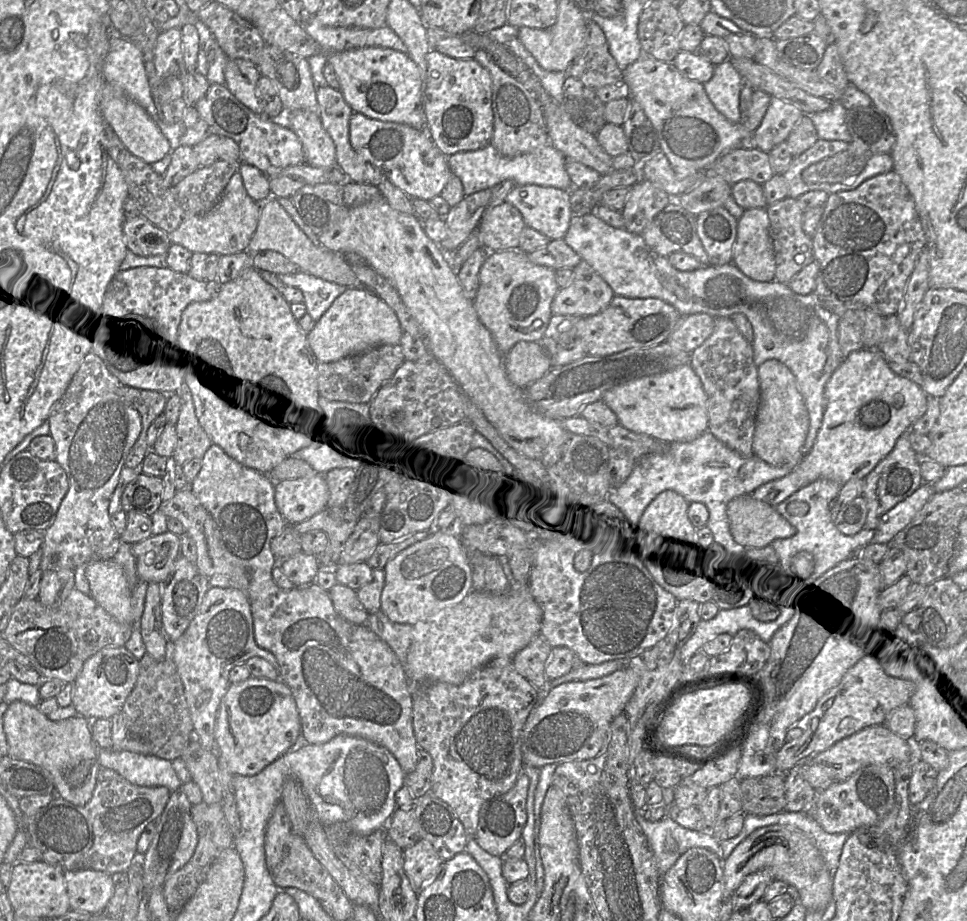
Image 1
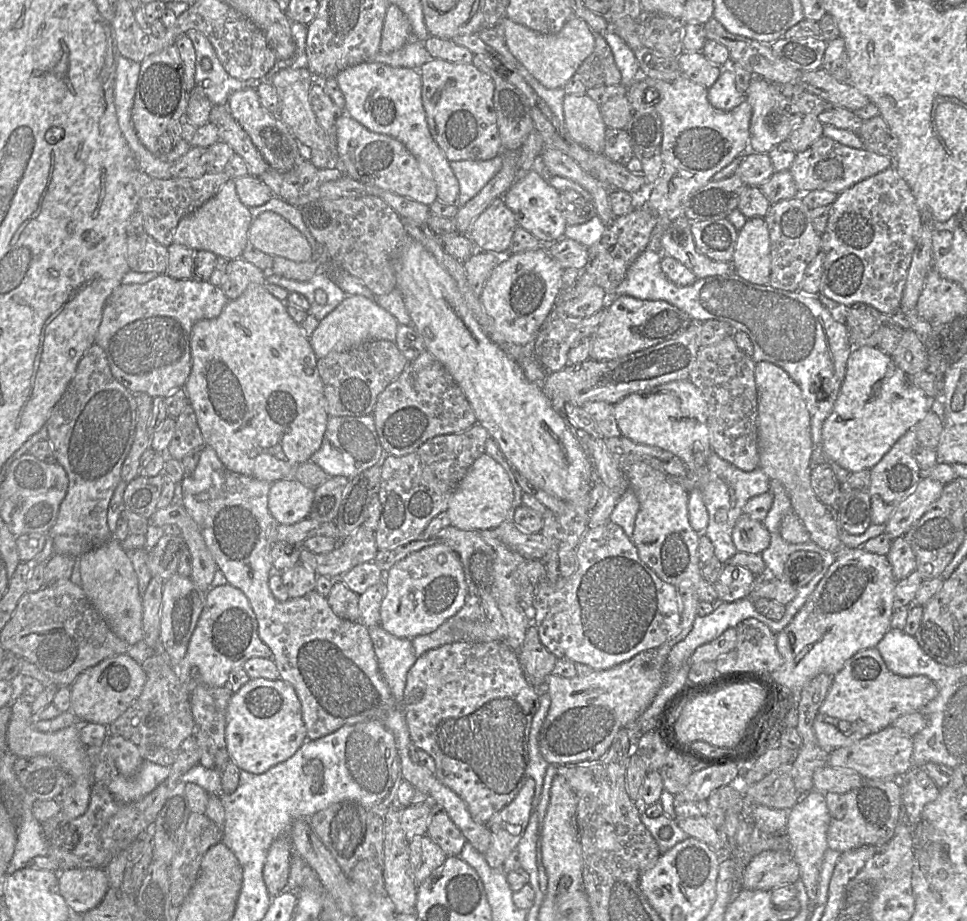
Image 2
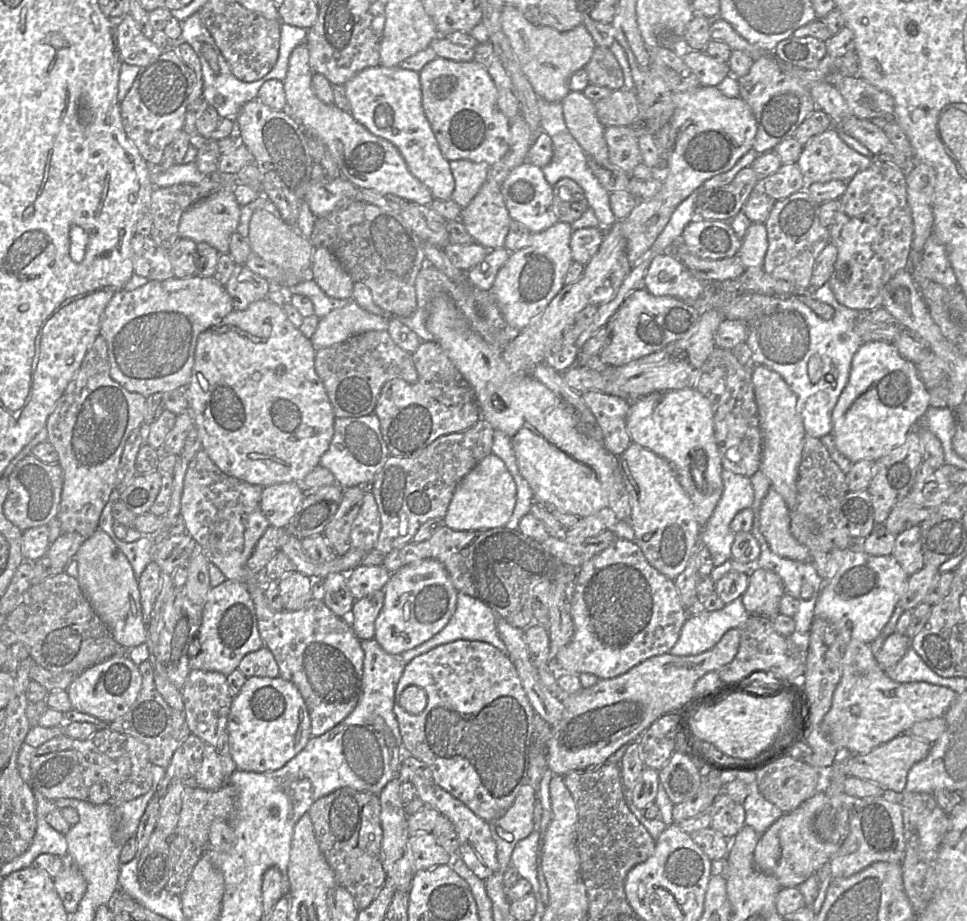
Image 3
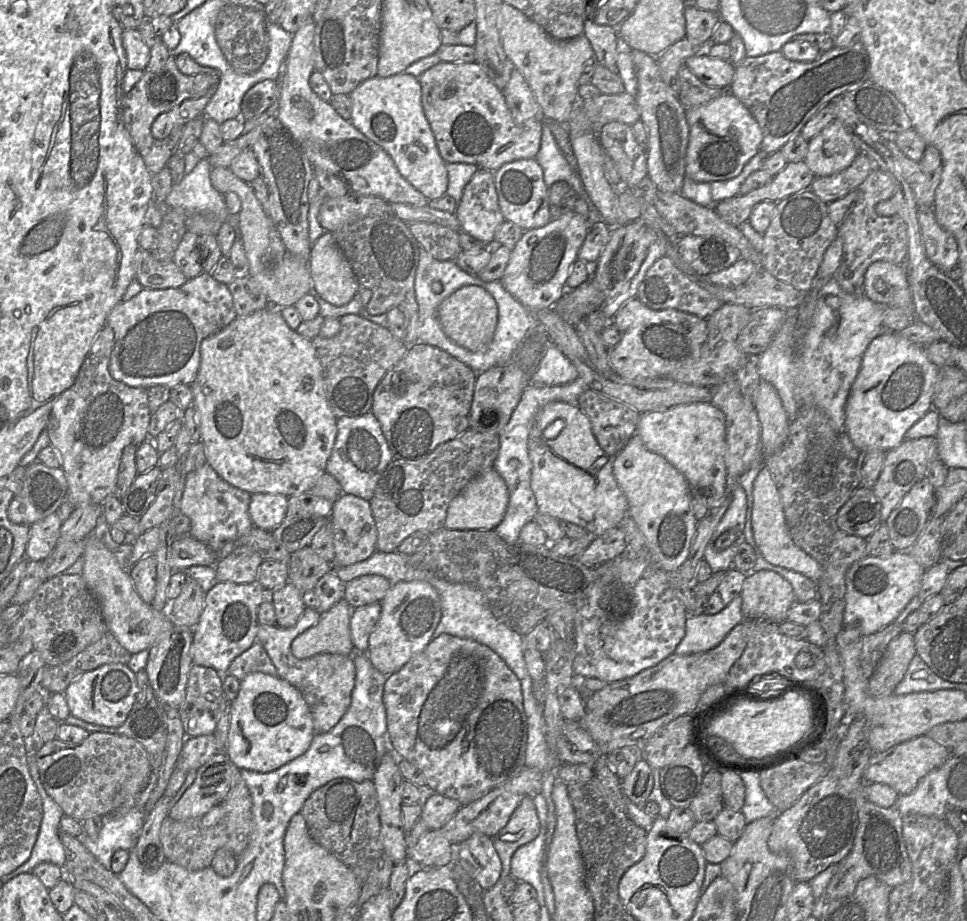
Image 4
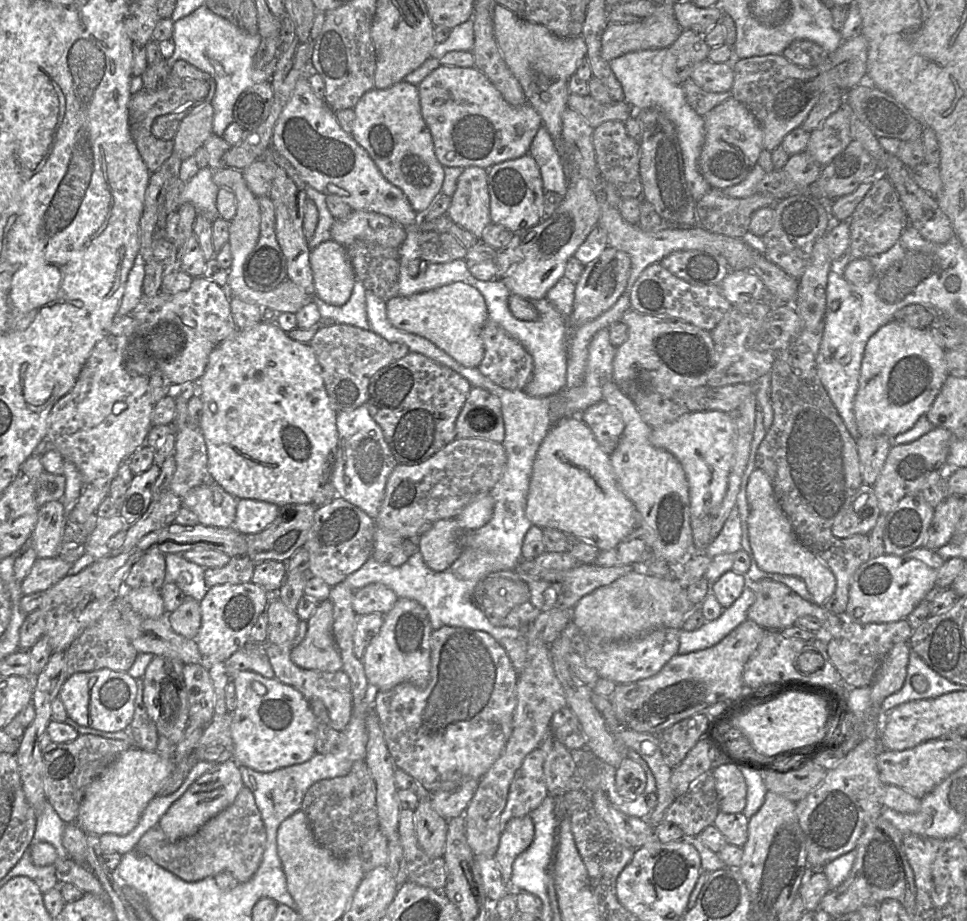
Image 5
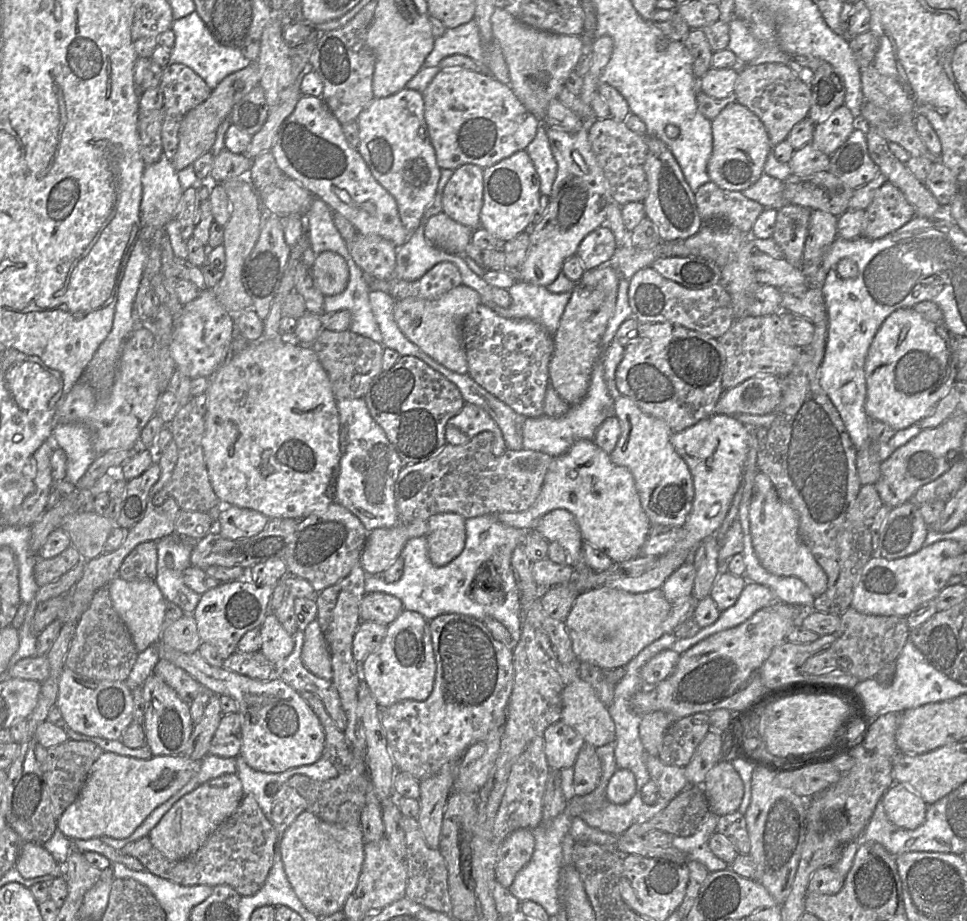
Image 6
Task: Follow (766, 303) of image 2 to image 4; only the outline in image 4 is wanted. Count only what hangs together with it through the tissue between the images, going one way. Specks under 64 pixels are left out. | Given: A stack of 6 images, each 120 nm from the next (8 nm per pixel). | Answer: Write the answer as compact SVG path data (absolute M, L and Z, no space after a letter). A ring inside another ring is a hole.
M831 277L828 280L818 280L818 281L820 283L820 290L818 292L818 299L817 299L817 303L816 303L816 309L815 309L815 314L813 317L813 322L812 322L811 326L807 329L805 334L802 336L802 338L799 341L797 341L795 339L795 312L796 312L796 310L789 311L788 318L782 325L779 332L776 334L775 338L773 339L773 341L771 342L769 347L764 352L759 354L758 356L750 356L750 357L753 357L755 359L757 371L758 371L760 378L764 381L771 383L777 390L777 393L781 399L783 407L784 407L790 421L793 420L797 416L798 407L800 407L802 405L816 405L825 412L825 414L829 417L833 428L839 433L839 432L845 432L844 431L845 406L846 406L846 402L849 397L849 394L850 394L852 384L859 372L862 356L863 356L864 352L866 351L867 347L869 346L870 342L875 337L877 337L878 335L880 335L886 331L886 330L883 330L882 318L883 318L884 312L889 307L884 304L877 303L877 302L870 300L863 292L858 293L858 294L846 293L840 287L840 285L838 284L838 282L836 281L836 279L834 277ZM826 296L838 296L840 299L840 306L838 308L832 308L832 307L828 306L825 302Z

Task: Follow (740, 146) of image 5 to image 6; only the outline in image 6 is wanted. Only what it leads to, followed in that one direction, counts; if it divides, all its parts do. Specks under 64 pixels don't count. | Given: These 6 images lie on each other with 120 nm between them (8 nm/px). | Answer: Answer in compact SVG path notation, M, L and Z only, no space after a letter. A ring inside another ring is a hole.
M737 101L729 103L712 120L712 155L708 162L710 181L721 189L739 191L752 186L764 173L764 165L773 150L762 121Z

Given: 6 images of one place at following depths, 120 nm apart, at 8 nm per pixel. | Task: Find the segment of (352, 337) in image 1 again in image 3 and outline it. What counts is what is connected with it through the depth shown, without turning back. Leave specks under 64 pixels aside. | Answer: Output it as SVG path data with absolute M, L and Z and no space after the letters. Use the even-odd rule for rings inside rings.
M351 300L346 306L332 310L319 320L316 331L310 338L313 347L317 350L341 343L348 338L367 331L387 331L389 318L375 315L361 308Z

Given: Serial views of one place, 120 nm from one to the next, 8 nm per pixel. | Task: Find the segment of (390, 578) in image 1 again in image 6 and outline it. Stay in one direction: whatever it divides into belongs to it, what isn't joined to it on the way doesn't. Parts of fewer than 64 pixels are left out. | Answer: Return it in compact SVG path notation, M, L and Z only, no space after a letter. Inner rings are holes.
M403 609L387 626L379 647L360 664L362 680L380 709L406 700L425 701L431 694L436 666L428 622L420 613Z

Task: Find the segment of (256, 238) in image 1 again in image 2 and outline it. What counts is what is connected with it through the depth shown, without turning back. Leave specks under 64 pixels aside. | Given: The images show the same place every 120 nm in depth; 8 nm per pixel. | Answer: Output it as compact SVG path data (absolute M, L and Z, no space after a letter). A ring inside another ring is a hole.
M266 211L253 219L248 240L257 250L294 262L307 262L312 256L307 239L279 214Z

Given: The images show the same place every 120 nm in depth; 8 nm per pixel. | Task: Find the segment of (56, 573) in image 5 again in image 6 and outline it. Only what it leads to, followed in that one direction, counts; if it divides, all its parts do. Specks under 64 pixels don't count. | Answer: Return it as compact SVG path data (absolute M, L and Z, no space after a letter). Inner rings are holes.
M72 545L53 558L37 558L34 566L36 584L42 587L53 582L73 568L80 560L79 552Z

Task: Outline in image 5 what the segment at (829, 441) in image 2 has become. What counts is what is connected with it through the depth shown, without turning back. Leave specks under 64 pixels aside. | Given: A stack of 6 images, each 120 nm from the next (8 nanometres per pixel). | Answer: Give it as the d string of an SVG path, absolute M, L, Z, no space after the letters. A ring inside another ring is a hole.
M892 320L868 340L861 362L854 416L860 436L885 435L891 440L925 415L948 377L946 350L927 329Z

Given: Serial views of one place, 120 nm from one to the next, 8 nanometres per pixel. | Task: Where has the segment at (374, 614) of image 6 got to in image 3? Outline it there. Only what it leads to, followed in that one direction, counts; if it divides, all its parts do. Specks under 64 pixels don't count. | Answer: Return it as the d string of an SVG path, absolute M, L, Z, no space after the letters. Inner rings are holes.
M358 565L346 575L347 586L352 596L355 600L359 600L381 590L389 580L391 573L382 565Z

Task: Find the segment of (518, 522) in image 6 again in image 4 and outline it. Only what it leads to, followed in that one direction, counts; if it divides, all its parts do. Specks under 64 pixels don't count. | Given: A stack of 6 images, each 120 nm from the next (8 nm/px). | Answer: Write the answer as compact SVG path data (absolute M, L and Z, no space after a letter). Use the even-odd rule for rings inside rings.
M553 401L543 406L532 425L528 438L528 452L532 464L531 489L538 512L584 528L593 537L618 527L629 514L629 504L613 475L613 458L598 444L588 416L577 406Z

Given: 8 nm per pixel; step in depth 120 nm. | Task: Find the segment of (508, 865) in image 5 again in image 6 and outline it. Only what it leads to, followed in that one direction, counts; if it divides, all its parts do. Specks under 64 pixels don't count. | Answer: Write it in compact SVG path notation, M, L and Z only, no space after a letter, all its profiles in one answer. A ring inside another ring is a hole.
M518 829L500 844L495 867L495 878L505 888L510 888L517 873L530 861L535 848L531 829Z

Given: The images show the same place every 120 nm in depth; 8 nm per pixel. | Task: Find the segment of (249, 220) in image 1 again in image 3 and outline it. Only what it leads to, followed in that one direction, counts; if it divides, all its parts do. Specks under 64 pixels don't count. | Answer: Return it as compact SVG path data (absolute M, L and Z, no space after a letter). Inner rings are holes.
M224 185L212 192L208 197L194 203L181 216L178 227L181 238L206 242L220 254L229 252L230 238L240 220L241 207L233 193L234 185Z

